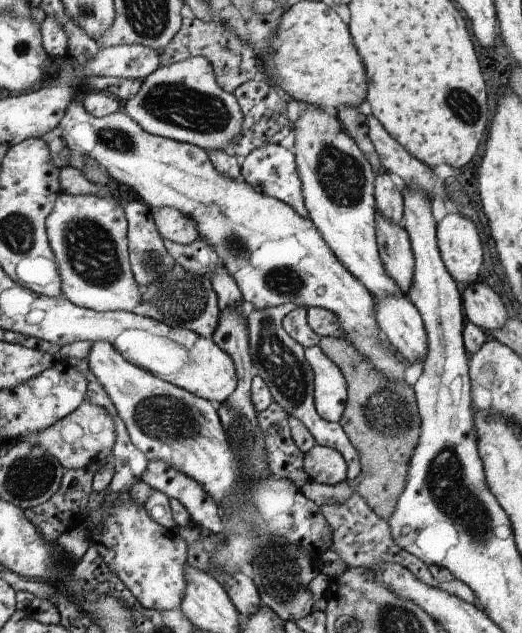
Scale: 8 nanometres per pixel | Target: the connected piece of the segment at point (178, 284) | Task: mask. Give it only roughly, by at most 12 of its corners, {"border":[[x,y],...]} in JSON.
{"border":[[178,263],[144,287],[135,314],[212,337],[212,281]]}

